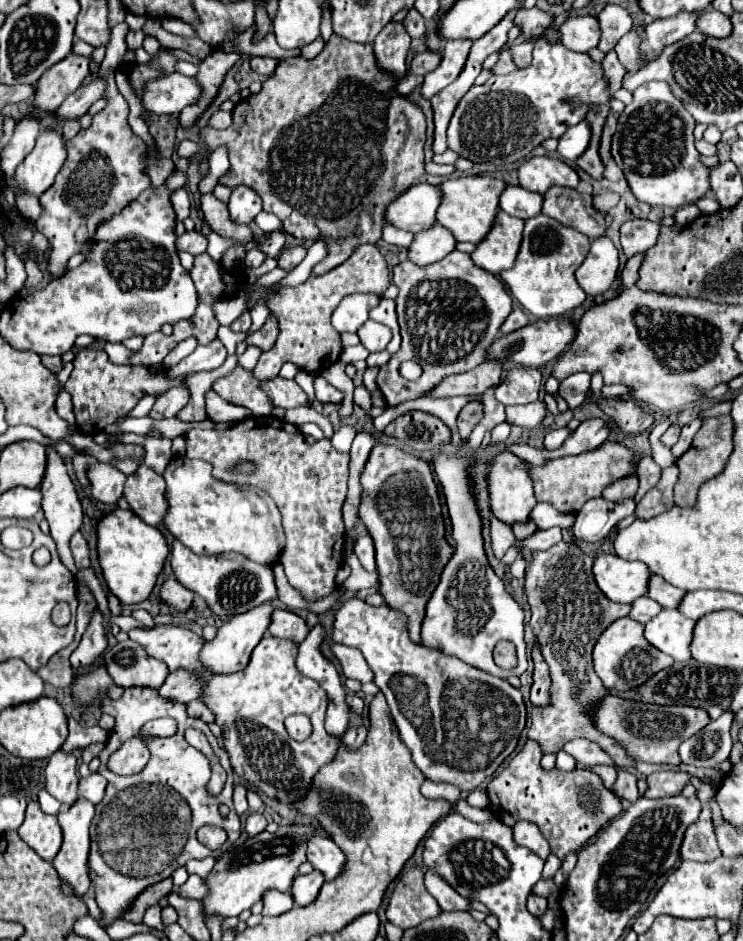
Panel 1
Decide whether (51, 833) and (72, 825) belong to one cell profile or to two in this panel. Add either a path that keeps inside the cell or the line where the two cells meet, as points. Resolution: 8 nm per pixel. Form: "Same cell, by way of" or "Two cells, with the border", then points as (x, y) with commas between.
Two cells, with the border (52, 862), (57, 857), (57, 854), (61, 849), (63, 841), (62, 828), (59, 824), (57, 817)

